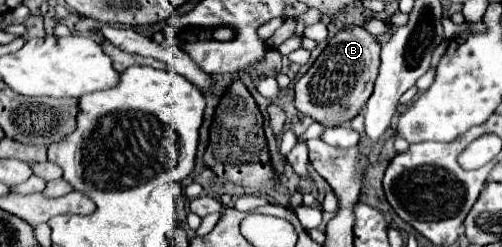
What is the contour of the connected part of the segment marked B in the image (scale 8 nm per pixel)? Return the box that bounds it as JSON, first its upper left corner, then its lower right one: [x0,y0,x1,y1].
[295,27,381,127]

